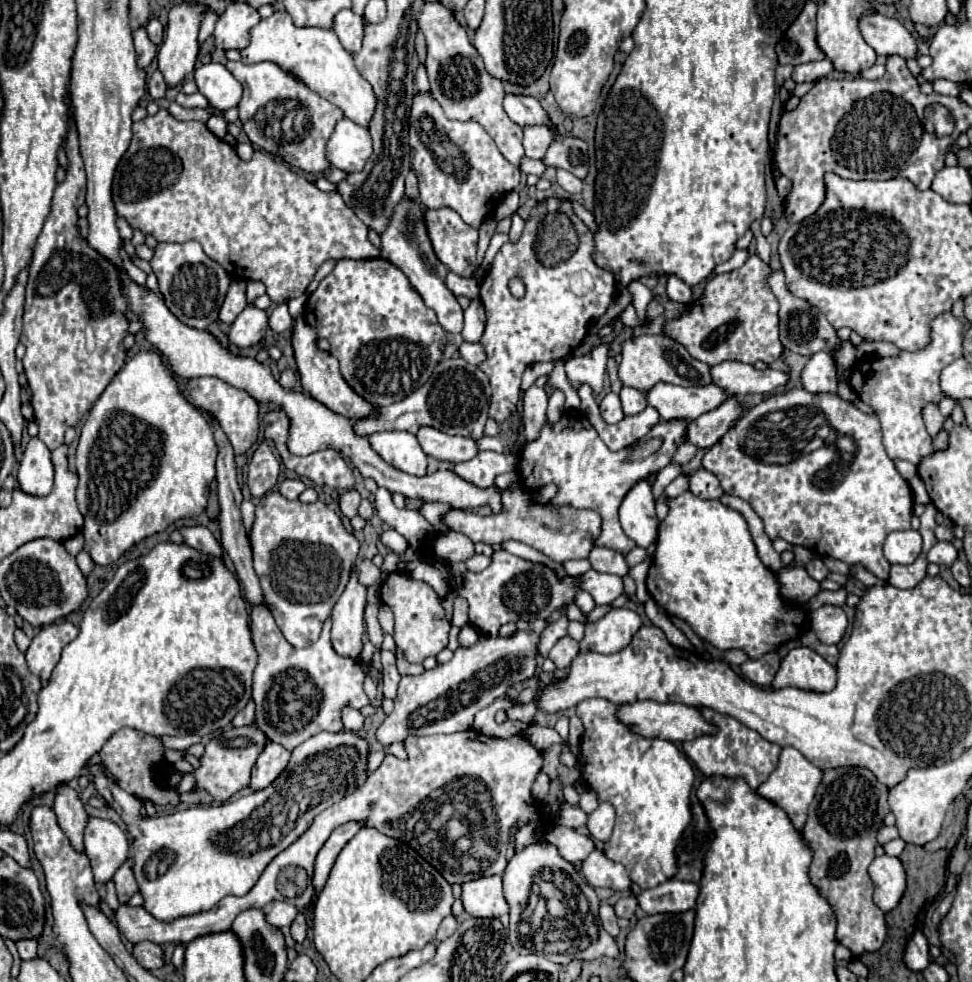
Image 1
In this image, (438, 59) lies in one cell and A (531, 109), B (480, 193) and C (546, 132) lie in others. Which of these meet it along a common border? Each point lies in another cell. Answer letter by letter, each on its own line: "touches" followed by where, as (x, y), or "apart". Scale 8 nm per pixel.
A: touches (509, 116)
B: touches (475, 122)
C: touches (522, 142)

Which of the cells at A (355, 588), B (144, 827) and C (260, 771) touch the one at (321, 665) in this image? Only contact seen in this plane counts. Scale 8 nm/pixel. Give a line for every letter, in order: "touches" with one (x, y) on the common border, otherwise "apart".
A: touches (333, 645)
B: touches (316, 734)
C: touches (279, 745)

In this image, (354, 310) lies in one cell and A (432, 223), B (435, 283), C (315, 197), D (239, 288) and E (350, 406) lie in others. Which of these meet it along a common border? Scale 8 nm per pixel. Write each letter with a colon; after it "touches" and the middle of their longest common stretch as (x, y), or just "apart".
A: apart
B: touches (417, 292)
C: touches (358, 259)
D: apart
E: touches (347, 382)

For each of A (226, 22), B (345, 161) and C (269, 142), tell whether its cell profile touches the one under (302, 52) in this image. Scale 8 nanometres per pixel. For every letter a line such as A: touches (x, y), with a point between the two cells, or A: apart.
A: touches (248, 35)
B: touches (355, 121)
C: touches (298, 81)

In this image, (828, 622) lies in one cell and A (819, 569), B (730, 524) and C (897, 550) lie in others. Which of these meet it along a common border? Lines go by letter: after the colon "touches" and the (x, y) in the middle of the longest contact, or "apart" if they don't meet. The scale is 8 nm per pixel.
A: apart
B: touches (809, 622)
C: apart

